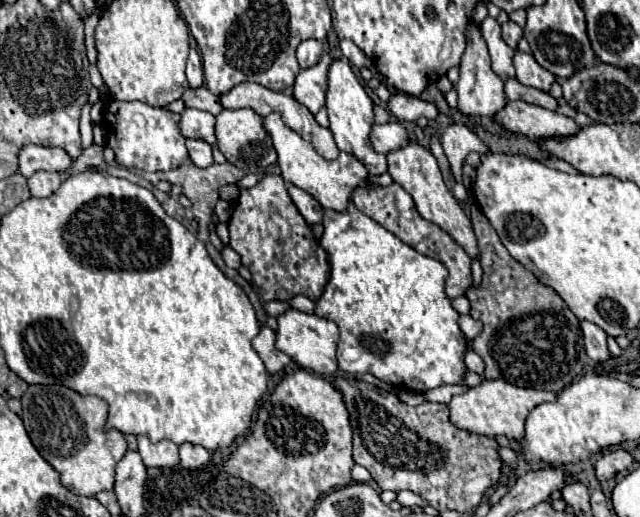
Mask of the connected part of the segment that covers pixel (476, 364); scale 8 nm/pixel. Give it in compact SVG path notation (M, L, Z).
M471 349L465 353L465 367L467 367L469 371L475 371L477 375L481 375L481 377L483 377L485 363L483 363L483 359L481 359L475 351L471 351Z

